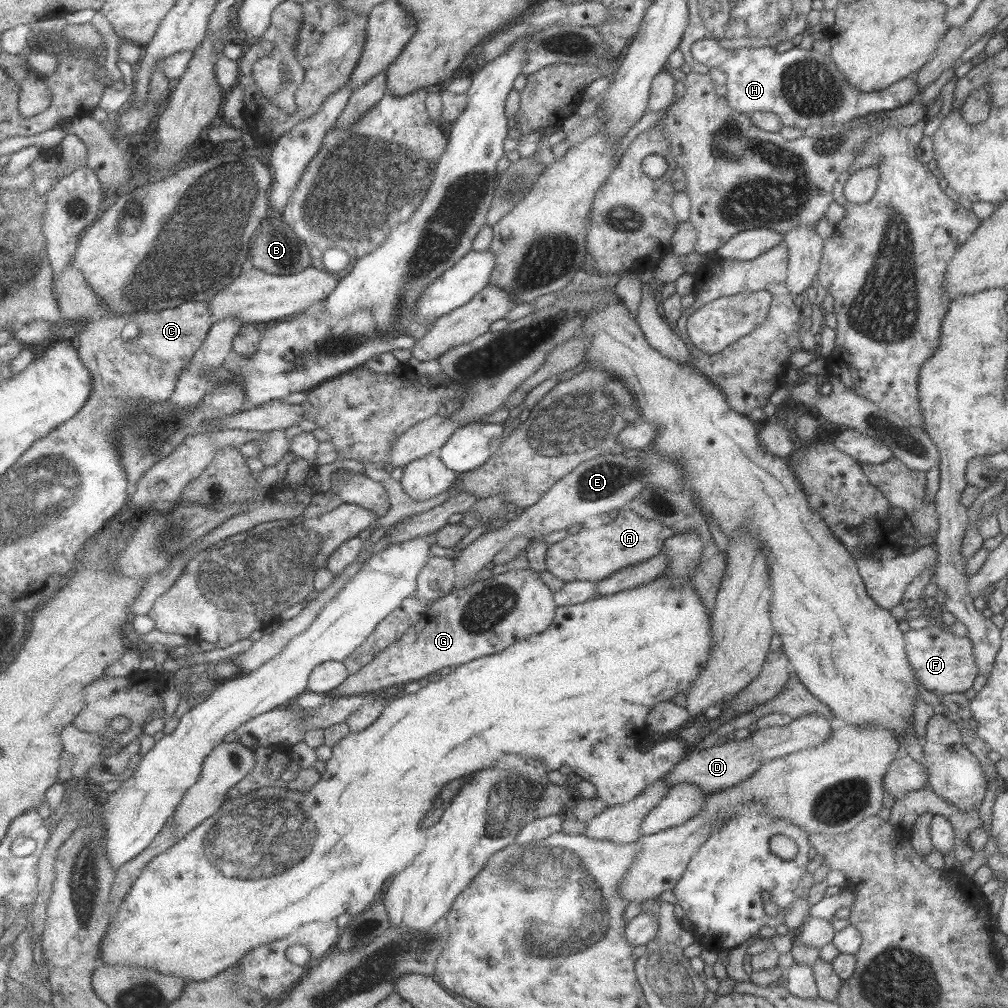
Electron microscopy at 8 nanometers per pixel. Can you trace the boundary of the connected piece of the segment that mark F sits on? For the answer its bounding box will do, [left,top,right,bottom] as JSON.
[904,621,978,697]

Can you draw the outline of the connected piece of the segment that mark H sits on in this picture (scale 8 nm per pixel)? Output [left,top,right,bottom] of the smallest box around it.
[691,39,921,130]

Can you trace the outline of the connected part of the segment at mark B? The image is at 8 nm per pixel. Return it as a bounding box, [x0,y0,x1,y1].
[250,214,313,275]

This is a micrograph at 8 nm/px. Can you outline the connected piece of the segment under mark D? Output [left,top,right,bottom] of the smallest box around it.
[663,713,831,793]

